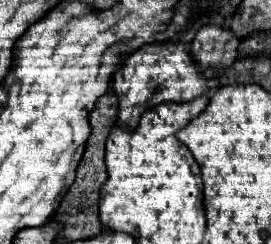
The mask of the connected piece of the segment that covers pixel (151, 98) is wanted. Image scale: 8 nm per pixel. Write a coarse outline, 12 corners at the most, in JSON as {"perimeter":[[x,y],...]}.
{"perimeter":[[182,43],[144,45],[112,79],[118,125],[208,91]]}

